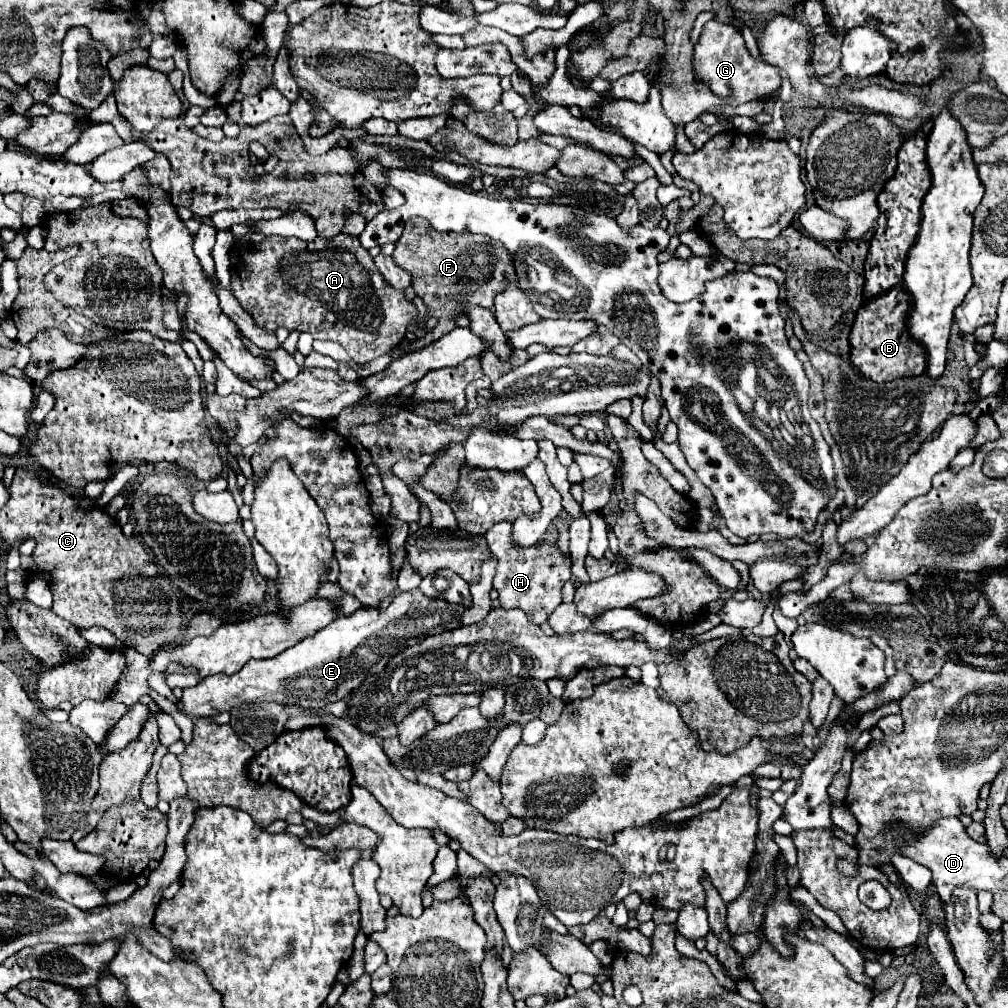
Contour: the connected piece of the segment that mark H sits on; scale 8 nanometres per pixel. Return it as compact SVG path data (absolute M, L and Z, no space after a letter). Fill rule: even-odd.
M503 522L495 524L485 534L489 548L497 560L497 574L493 578L493 588L499 592L501 608L505 610L519 608L529 616L533 624L541 626L547 620L547 616L561 604L561 588L571 576L571 558L555 546L557 530L549 530L541 546L533 544L529 548L519 548L513 542L511 528L513 524Z

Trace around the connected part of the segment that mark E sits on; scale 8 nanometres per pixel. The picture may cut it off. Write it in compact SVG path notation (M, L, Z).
M419 588L403 592L395 596L385 610L359 608L351 616L337 616L335 622L277 654L277 658L247 662L231 676L215 674L201 680L197 686L183 692L179 710L197 718L229 712L235 706L251 702L323 708L325 704L349 698L367 674L379 674L387 666L389 658L399 654L403 648L413 646L427 636L457 628L463 610L465 608L445 600L427 598Z

